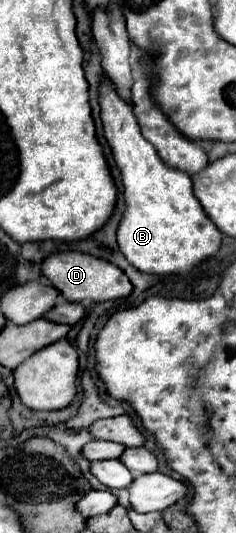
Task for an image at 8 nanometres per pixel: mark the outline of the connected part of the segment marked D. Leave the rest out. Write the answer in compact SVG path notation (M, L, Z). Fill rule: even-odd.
M65 251L65 253L55 253L47 257L47 261L43 261L43 275L65 295L67 301L89 299L93 303L101 303L101 301L125 299L133 291L131 281L117 265L77 251Z

